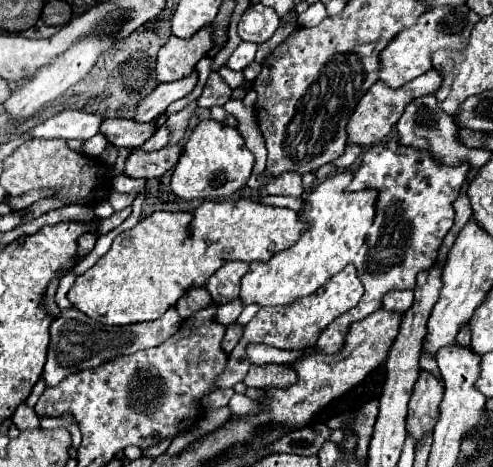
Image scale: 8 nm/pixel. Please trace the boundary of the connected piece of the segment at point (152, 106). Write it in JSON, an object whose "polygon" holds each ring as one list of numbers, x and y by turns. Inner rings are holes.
{"polygon":[[194,69,190,75,186,75,184,79,178,81,170,81,170,83,160,83,146,99,142,99,142,103,138,105,136,111,136,121,138,123,148,123,152,119,156,119,156,115,164,113,166,107,182,97,186,97,188,93,192,93,192,89,198,83,198,71]]}

